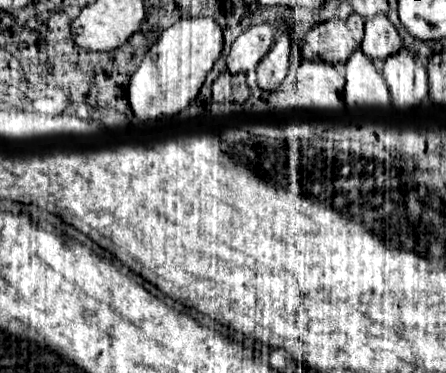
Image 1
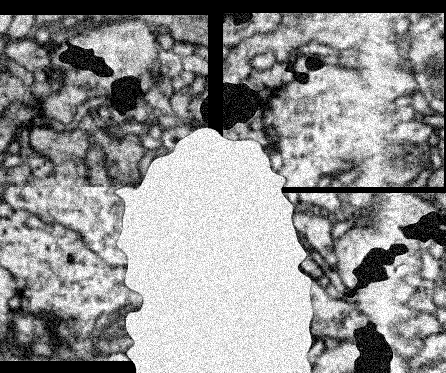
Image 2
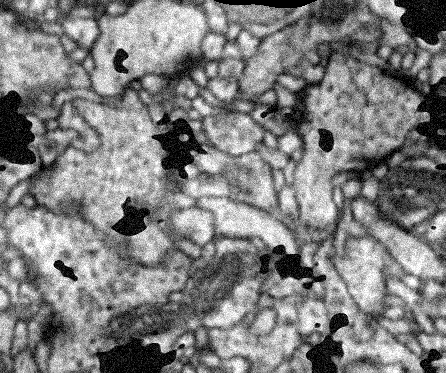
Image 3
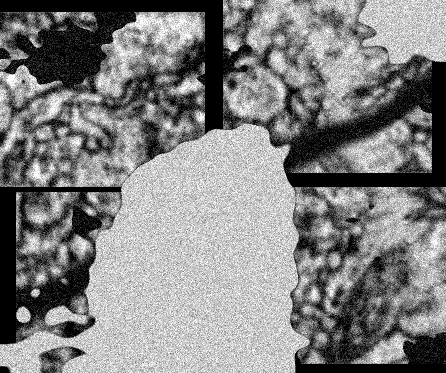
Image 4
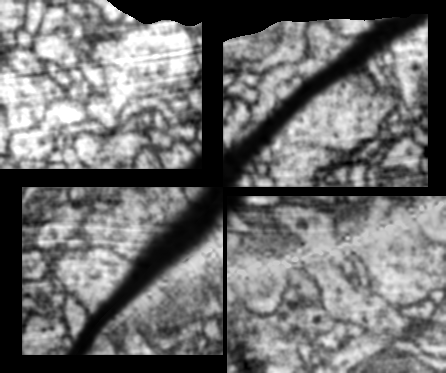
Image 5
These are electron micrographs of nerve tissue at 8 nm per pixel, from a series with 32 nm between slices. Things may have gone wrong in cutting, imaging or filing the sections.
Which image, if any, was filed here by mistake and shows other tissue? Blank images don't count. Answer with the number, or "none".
1

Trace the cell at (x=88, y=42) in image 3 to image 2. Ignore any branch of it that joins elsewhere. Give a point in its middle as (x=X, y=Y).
(x=33, y=57)

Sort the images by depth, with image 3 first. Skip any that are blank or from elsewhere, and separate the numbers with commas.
3, 4, 2, 5

